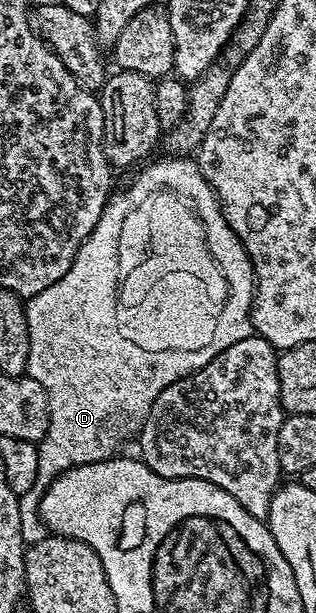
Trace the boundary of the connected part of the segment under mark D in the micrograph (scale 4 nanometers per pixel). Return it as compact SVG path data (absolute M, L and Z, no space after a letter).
M174 155L166 158L168 161L152 160L148 169L140 168L137 176L141 178L139 185L151 185L149 189L157 189L161 185L173 187L183 195L189 195L193 199L193 203L197 205L209 235L217 235L217 255L219 259L223 259L229 271L229 279L233 279L233 301L235 301L235 309L237 311L237 321L241 323L241 333L233 335L231 339L227 335L227 341L219 341L213 345L203 347L201 351L189 351L189 347L195 347L195 343L191 345L191 335L183 335L187 331L187 323L189 323L189 315L193 311L199 311L199 301L195 301L195 293L189 291L191 281L161 281L157 291L159 291L159 313L155 315L153 323L159 321L159 331L155 335L159 335L159 341L149 341L147 343L147 351L143 349L133 349L131 355L137 357L145 357L145 367L115 367L115 365L107 365L107 369L83 369L83 359L77 361L77 353L71 353L73 347L73 333L67 331L67 325L71 323L69 315L75 313L75 305L79 305L79 297L81 303L107 303L111 305L111 295L113 295L113 281L115 281L115 235L117 229L121 229L121 219L125 212L125 201L118 197L112 196L108 200L106 207L103 208L101 219L97 223L97 227L87 237L86 243L77 251L77 255L73 259L73 263L69 267L69 271L65 271L65 275L61 279L57 279L57 283L53 283L49 287L45 287L45 291L41 291L36 297L30 298L26 302L27 322L29 323L29 363L27 364L26 376L32 377L37 383L41 383L41 387L45 387L45 395L49 399L49 427L47 428L47 436L38 442L39 454L37 455L37 467L39 474L37 475L37 483L33 483L33 487L29 487L29 491L25 491L19 498L19 510L21 511L21 535L27 545L36 545L42 537L48 536L47 529L43 526L43 520L39 518L39 500L43 497L44 489L49 488L52 480L64 473L67 469L71 469L74 465L88 465L94 461L106 461L114 458L120 452L119 444L123 441L126 433L134 434L140 428L141 422L151 410L151 405L157 399L157 395L161 395L161 391L165 391L165 387L169 387L173 383L177 383L182 377L188 377L190 373L196 373L201 367L205 367L205 363L209 363L217 355L221 355L221 351L225 351L225 347L233 347L233 343L241 343L241 339L252 336L251 328L251 302L255 299L255 273L251 269L251 260L245 251L245 247L237 239L237 235L229 227L229 223L225 223L225 215L219 206L219 200L215 198L215 192L209 187L209 183L205 179L205 175L201 175L198 164L194 160L187 157L177 157Z

